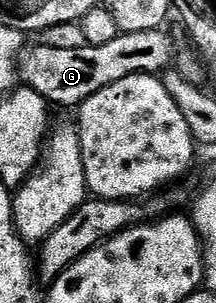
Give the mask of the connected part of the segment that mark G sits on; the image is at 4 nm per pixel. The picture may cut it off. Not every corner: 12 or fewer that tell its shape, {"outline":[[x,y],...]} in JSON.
{"outline":[[162,29],[76,51],[25,50],[20,81],[51,106],[81,106],[137,73],[171,68]]}

